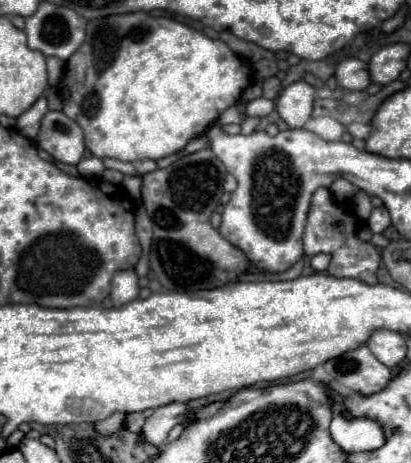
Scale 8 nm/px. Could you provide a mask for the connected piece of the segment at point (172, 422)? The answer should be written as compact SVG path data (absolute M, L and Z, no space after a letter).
M173 402L157 408L145 422L141 432L141 442L151 442L155 446L165 444L167 434L173 426L183 424L187 420L187 404Z

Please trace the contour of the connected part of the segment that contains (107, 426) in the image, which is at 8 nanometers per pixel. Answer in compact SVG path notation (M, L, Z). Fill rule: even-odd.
M115 412L109 418L105 418L101 422L95 422L93 428L97 428L97 432L101 432L101 436L111 436L111 434L117 434L123 426L125 426L125 414Z

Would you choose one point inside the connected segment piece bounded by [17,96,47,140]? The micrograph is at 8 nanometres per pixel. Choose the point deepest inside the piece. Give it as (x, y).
(28, 123)

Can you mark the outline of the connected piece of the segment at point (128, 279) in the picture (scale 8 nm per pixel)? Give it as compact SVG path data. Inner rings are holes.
M133 268L117 270L113 274L113 282L111 282L111 302L113 302L113 306L127 304L127 302L135 300L137 294L139 294L139 278L137 278L135 270Z

